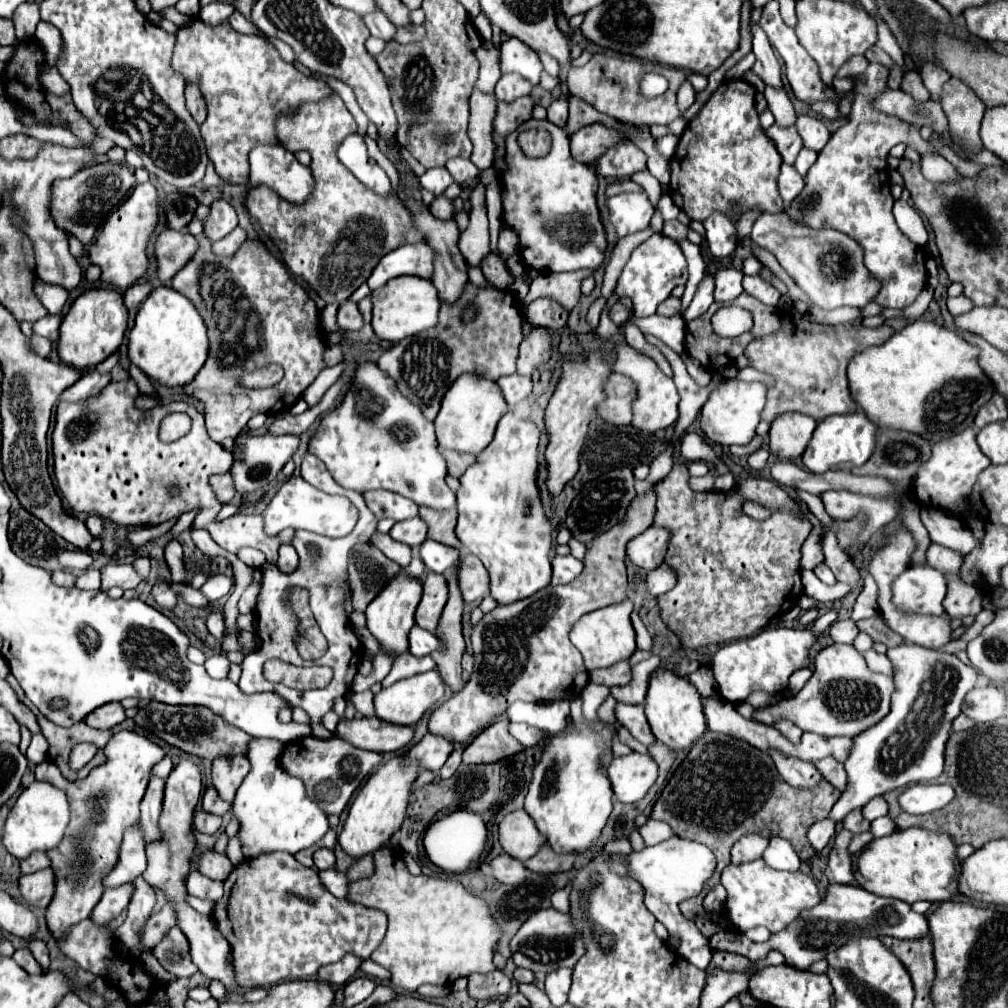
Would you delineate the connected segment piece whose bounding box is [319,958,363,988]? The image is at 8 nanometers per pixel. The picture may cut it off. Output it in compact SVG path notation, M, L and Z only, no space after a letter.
M341 958L339 962L333 962L329 966L323 966L319 970L319 978L329 982L331 986L335 984L337 988L345 986L345 982L355 974L355 970L361 966L361 958Z

